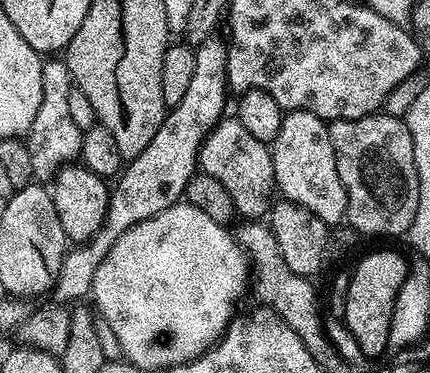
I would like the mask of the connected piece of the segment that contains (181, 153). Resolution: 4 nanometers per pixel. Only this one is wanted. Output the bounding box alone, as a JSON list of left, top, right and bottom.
[52,39,226,303]

